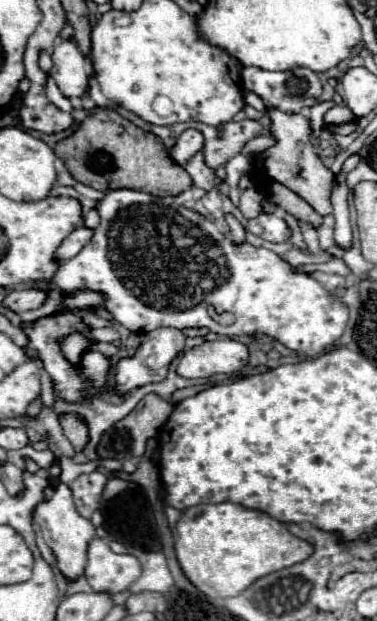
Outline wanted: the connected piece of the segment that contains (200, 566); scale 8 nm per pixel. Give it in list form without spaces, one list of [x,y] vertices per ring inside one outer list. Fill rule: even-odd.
[[[198,504],[182,512],[174,548],[188,580],[206,596],[230,598],[258,578],[306,560],[308,542],[290,534],[280,520],[240,504]]]

